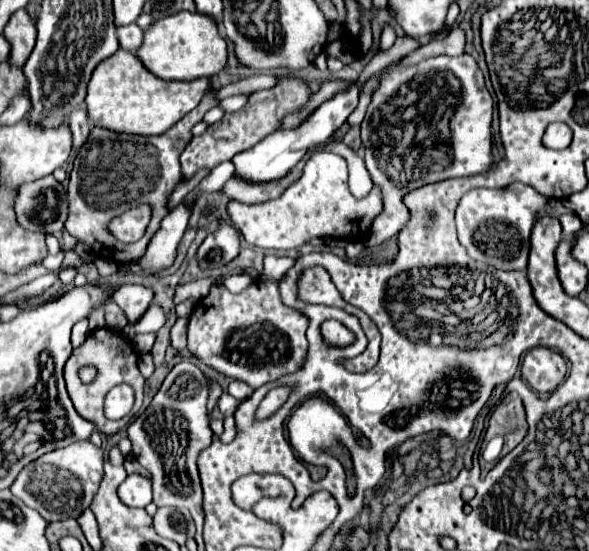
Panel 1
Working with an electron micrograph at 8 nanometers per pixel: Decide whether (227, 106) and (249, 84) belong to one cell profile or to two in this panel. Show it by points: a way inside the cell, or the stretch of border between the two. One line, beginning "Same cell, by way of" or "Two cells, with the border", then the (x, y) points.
Two cells, with the border (220, 102), (223, 101), (223, 99), (226, 99), (227, 97), (235, 95), (248, 95)

